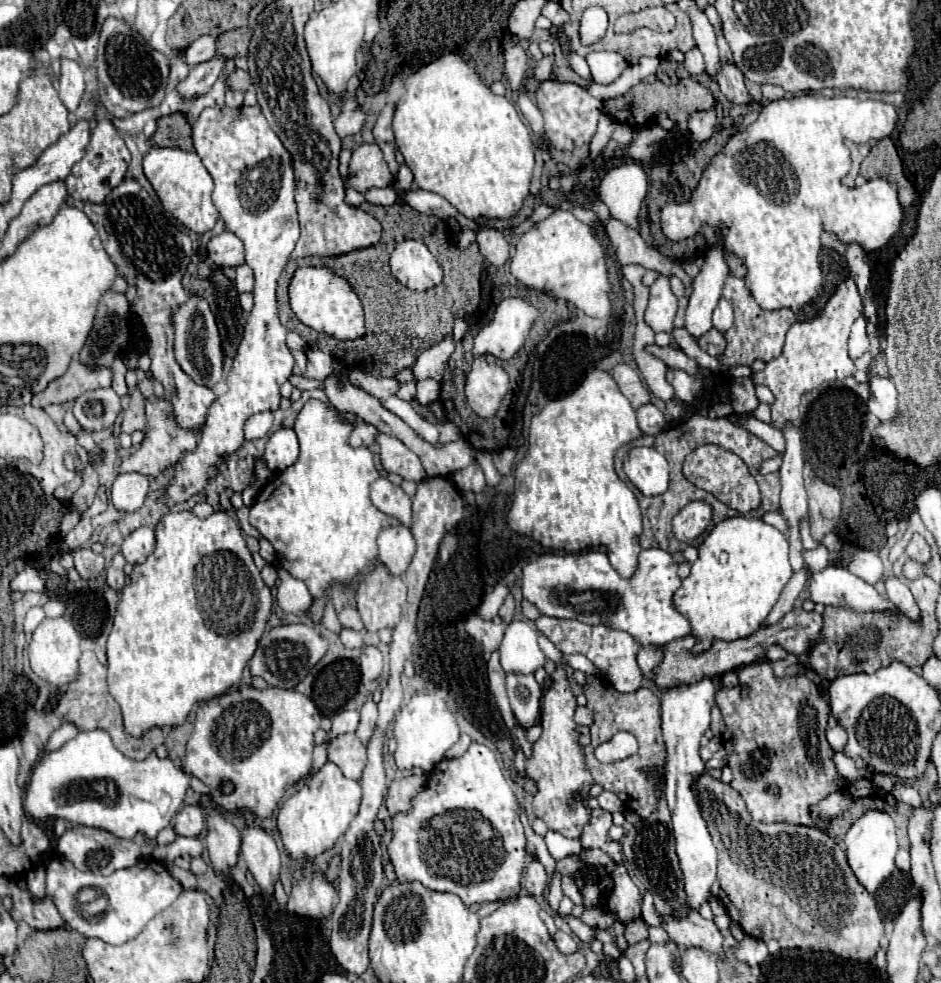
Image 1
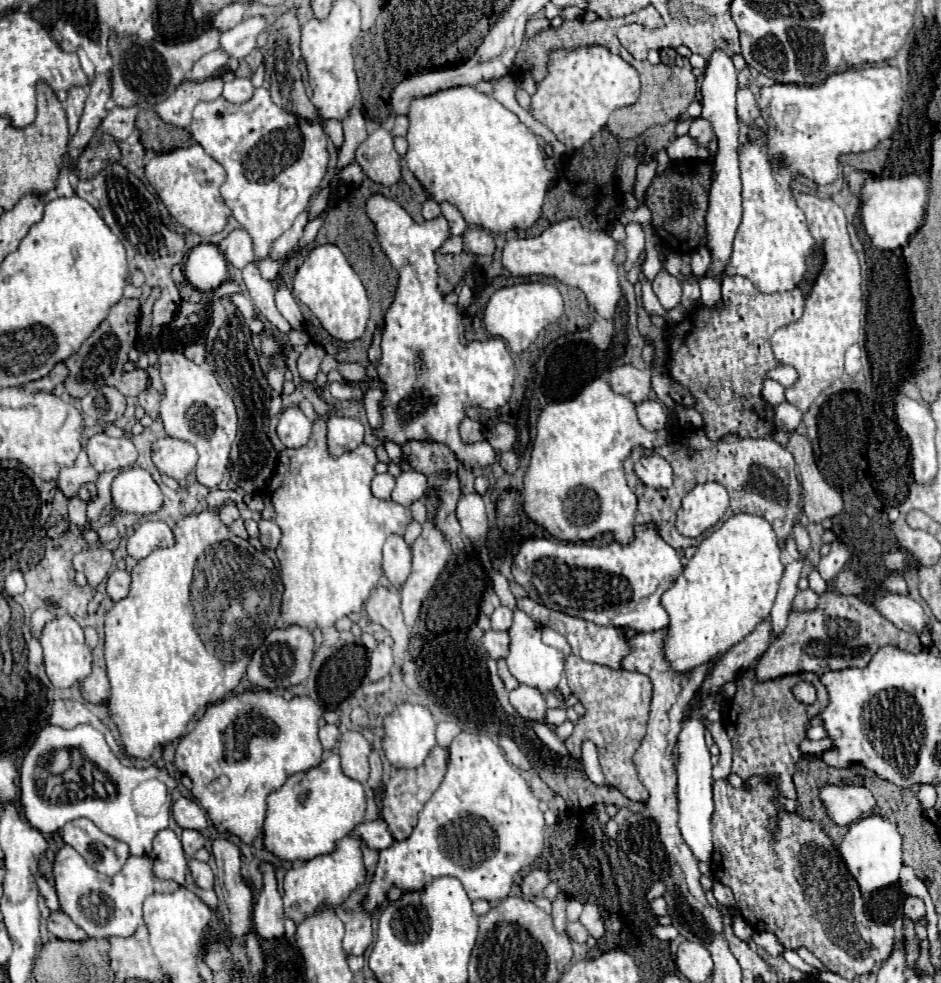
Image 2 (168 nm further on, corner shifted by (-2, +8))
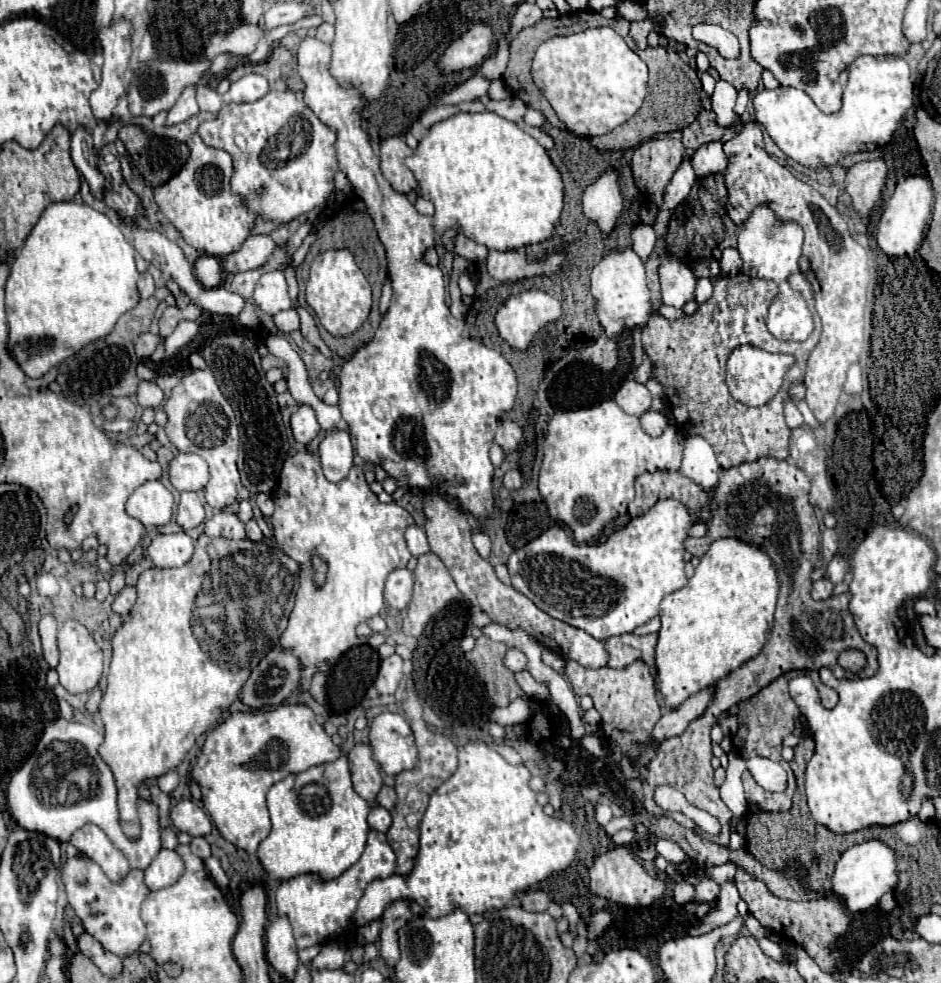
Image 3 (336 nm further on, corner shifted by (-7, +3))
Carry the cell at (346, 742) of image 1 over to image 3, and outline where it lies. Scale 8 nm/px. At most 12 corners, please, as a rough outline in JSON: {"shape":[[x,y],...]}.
{"shape":[[369,745],[349,751],[355,793],[371,807],[381,791],[381,769]]}

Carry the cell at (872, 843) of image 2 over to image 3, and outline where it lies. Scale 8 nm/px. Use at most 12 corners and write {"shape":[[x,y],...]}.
{"shape":[[883,841],[841,855],[831,889],[851,913],[877,905],[897,883]]}

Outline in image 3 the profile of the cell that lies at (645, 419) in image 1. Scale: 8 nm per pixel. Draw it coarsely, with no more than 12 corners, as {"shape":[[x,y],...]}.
{"shape":[[647,411],[641,415],[641,427],[647,435],[659,437],[667,429],[663,413]]}

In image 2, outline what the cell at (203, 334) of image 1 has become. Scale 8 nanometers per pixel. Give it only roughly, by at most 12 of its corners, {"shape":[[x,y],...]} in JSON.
{"shape":[[190,344],[184,356],[196,364],[205,362],[206,352],[202,344]]}

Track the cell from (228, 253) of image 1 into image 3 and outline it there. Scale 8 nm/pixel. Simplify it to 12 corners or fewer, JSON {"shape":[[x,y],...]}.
{"shape":[[251,235],[221,265],[227,275],[259,269],[275,251],[269,235]]}

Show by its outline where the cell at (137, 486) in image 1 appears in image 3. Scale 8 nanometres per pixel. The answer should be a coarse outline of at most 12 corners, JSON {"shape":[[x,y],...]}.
{"shape":[[147,481],[129,497],[127,513],[143,525],[165,525],[173,495]]}

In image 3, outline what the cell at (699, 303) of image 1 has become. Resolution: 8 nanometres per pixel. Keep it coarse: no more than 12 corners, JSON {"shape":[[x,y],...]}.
{"shape":[[717,81],[713,111],[717,123],[735,127],[737,89]]}

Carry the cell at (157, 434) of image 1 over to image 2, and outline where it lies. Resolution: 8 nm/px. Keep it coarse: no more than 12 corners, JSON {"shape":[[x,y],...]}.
{"shape":[[178,438],[152,444],[156,468],[176,480],[194,472],[196,448]]}

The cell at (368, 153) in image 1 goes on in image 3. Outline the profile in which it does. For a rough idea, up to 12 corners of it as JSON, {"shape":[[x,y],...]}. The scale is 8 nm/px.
{"shape":[[399,137],[381,143],[381,173],[397,193],[417,187]]}

